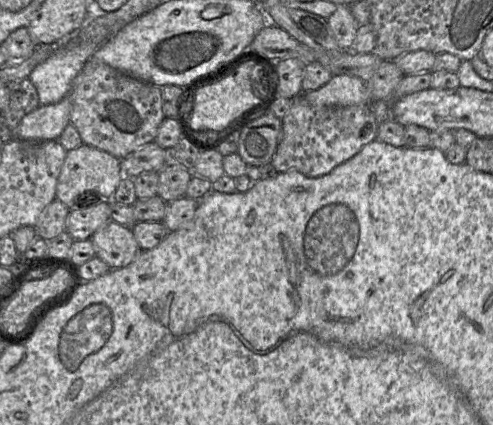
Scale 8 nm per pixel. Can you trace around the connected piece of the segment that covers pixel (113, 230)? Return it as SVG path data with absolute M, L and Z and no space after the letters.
M108 221L91 237L96 256L105 261L111 269L129 265L141 251L132 227Z

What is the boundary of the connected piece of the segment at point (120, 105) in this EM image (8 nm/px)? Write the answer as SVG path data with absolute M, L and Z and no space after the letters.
M92 57L72 83L70 123L79 132L84 144L106 151L122 160L143 145L153 142L165 119L162 111L162 88L122 73Z

